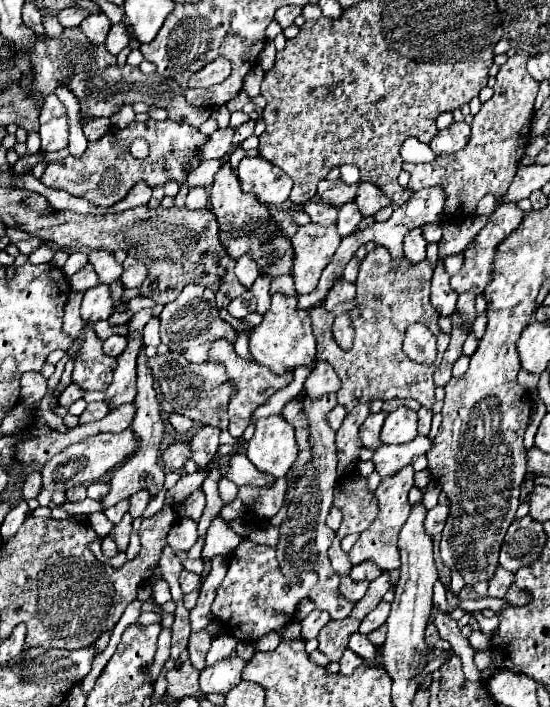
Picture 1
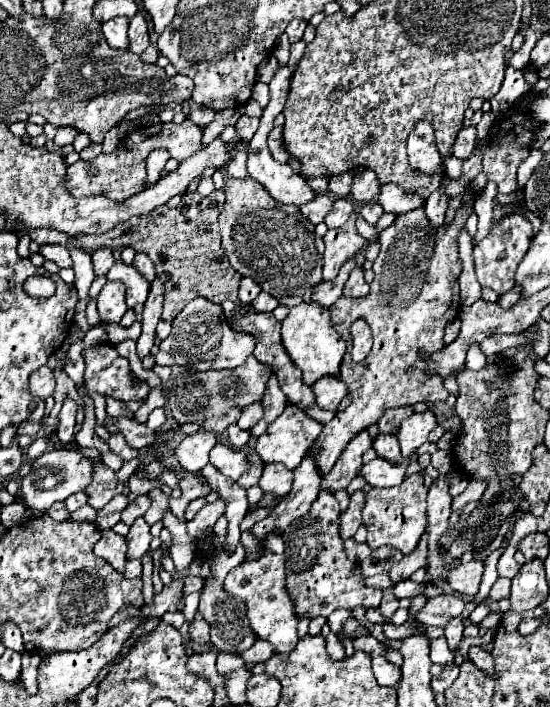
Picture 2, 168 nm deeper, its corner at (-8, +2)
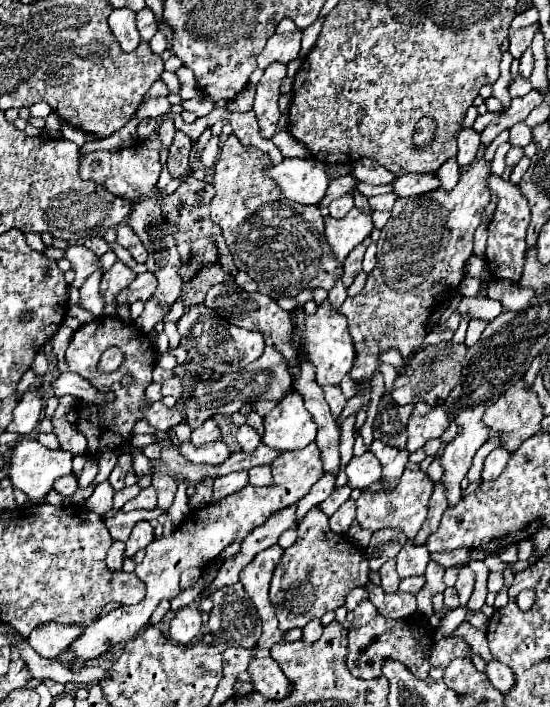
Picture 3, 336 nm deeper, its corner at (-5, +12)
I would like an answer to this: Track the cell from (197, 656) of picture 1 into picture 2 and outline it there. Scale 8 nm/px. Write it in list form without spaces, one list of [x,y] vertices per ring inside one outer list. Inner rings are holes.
[[[194,620],[190,624],[190,640],[198,644],[206,644],[210,640],[210,624],[204,620]]]

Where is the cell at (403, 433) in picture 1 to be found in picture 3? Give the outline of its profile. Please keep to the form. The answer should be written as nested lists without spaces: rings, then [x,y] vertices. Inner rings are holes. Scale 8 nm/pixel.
[[[415,404],[413,414],[407,422],[407,452],[415,452],[423,448],[423,444],[431,438],[439,438],[447,428],[447,414],[441,406],[431,404]]]

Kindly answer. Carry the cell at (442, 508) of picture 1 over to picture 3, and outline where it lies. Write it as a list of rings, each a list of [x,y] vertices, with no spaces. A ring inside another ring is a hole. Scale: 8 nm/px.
[[[495,448],[495,450],[485,458],[485,462],[483,462],[481,482],[491,482],[491,480],[495,480],[495,478],[503,472],[503,468],[505,468],[505,464],[507,464],[507,456],[511,456],[507,450]]]

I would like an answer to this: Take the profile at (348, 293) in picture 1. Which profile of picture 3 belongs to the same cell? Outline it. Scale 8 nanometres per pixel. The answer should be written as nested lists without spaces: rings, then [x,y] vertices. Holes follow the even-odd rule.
[[[359,244],[349,256],[347,260],[343,262],[343,284],[345,286],[351,286],[351,282],[355,280],[355,276],[361,272],[361,260],[363,260],[363,254],[365,254],[365,246]]]

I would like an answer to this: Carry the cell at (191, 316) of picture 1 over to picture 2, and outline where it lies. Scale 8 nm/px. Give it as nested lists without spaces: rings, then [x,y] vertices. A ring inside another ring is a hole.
[[[196,298],[180,312],[180,316],[176,316],[176,320],[172,322],[172,334],[166,340],[162,340],[160,350],[174,356],[176,364],[180,366],[190,366],[194,370],[206,372],[206,370],[224,370],[224,368],[232,370],[240,366],[254,352],[254,346],[256,346],[256,338],[252,334],[234,332],[228,326],[220,304],[212,304],[206,298]]]

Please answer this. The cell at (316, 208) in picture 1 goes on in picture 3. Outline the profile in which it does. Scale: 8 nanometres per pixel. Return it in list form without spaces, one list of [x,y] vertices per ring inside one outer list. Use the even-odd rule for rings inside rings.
[[[345,194],[345,196],[341,196],[329,204],[329,214],[333,218],[343,218],[351,208],[353,208],[353,196]]]

